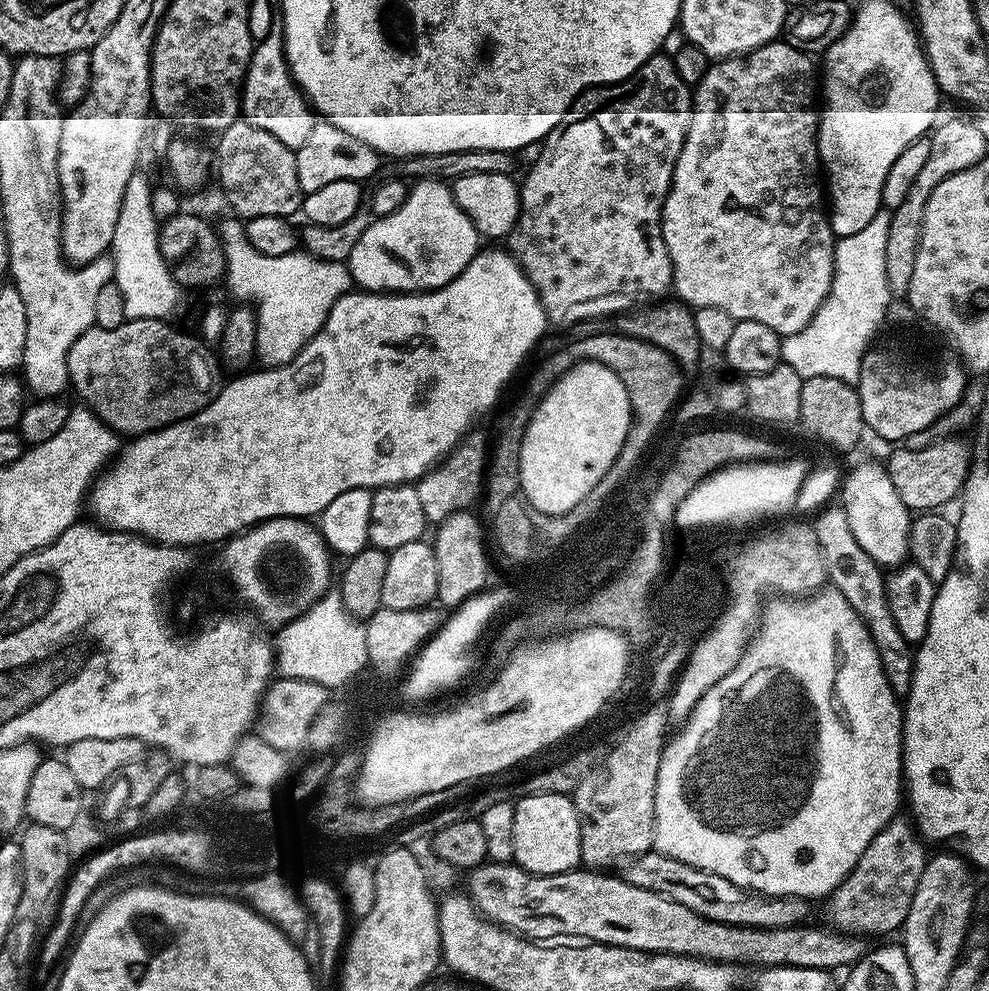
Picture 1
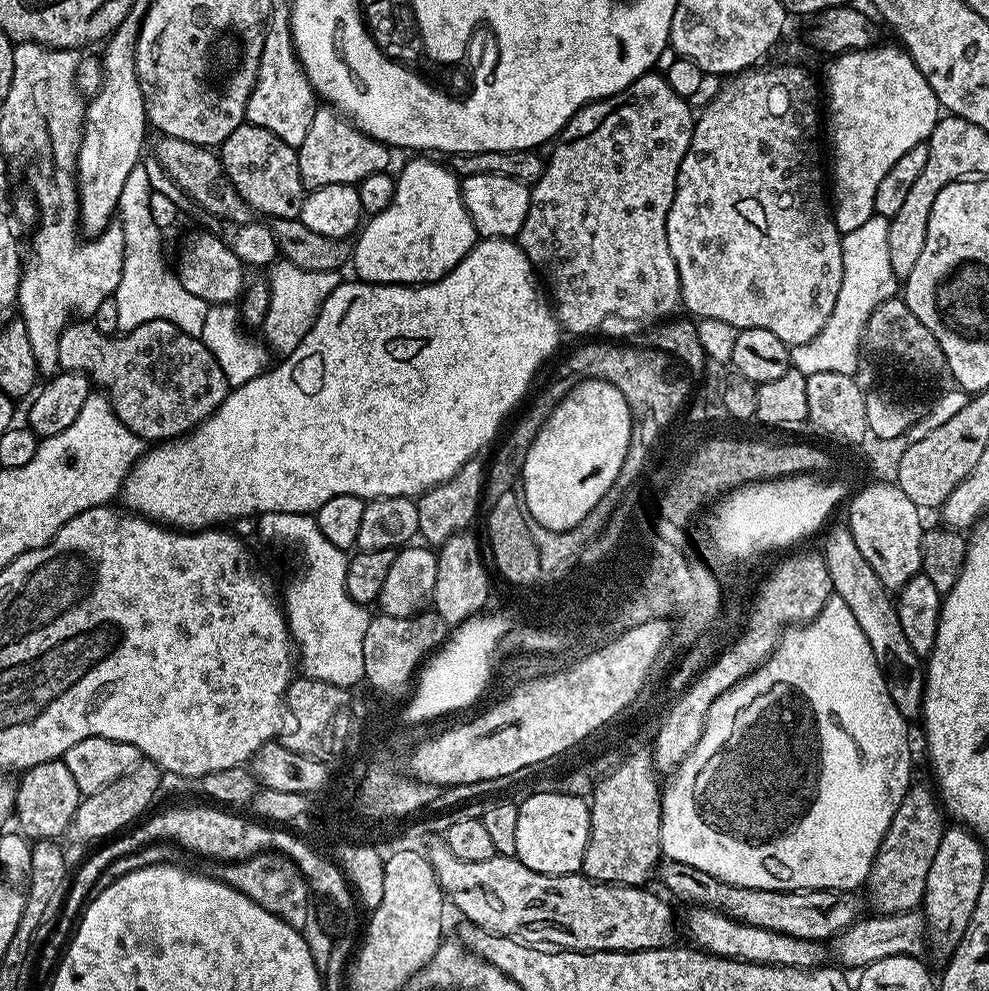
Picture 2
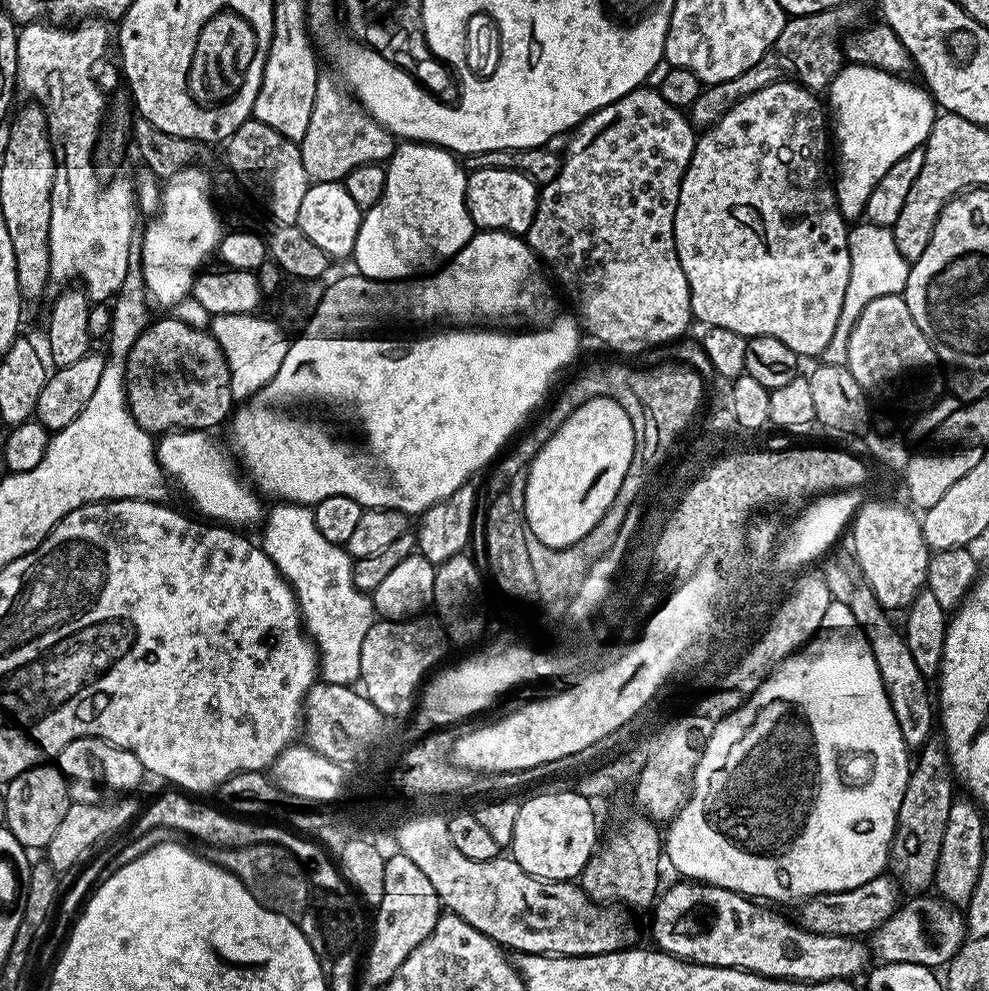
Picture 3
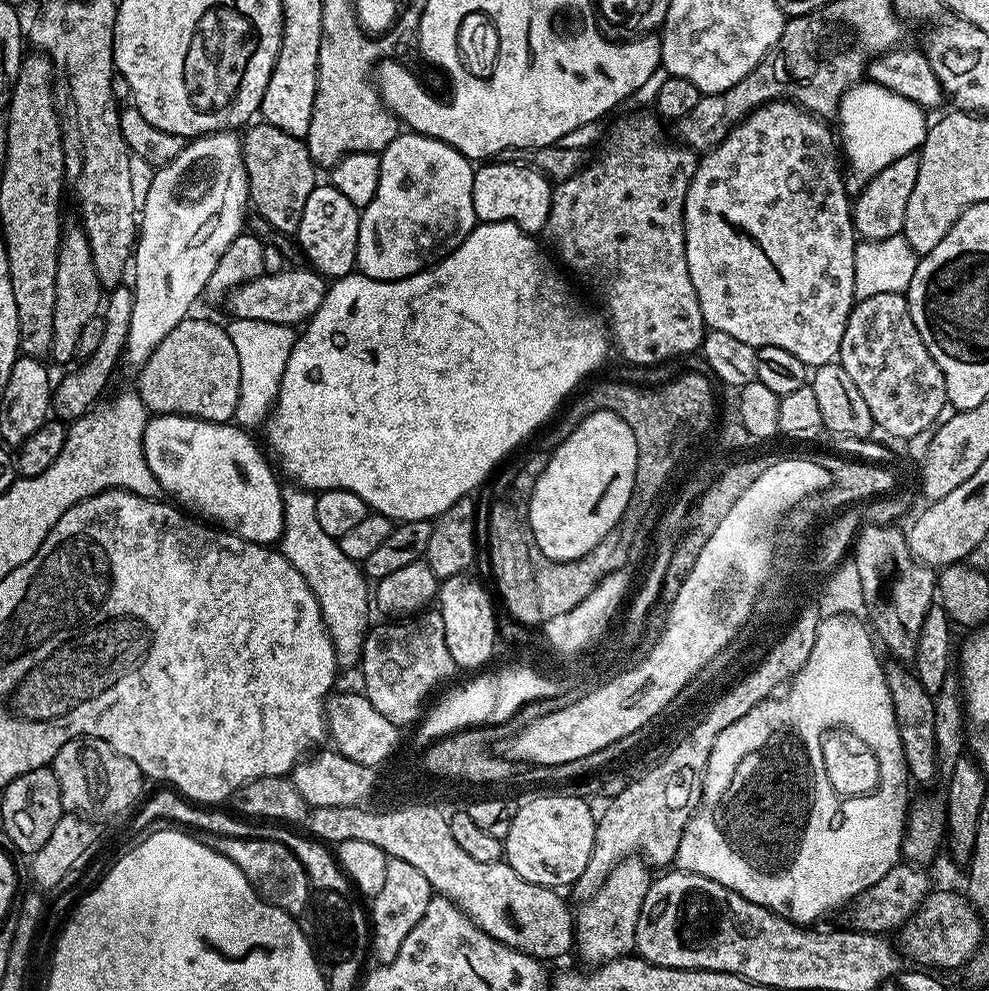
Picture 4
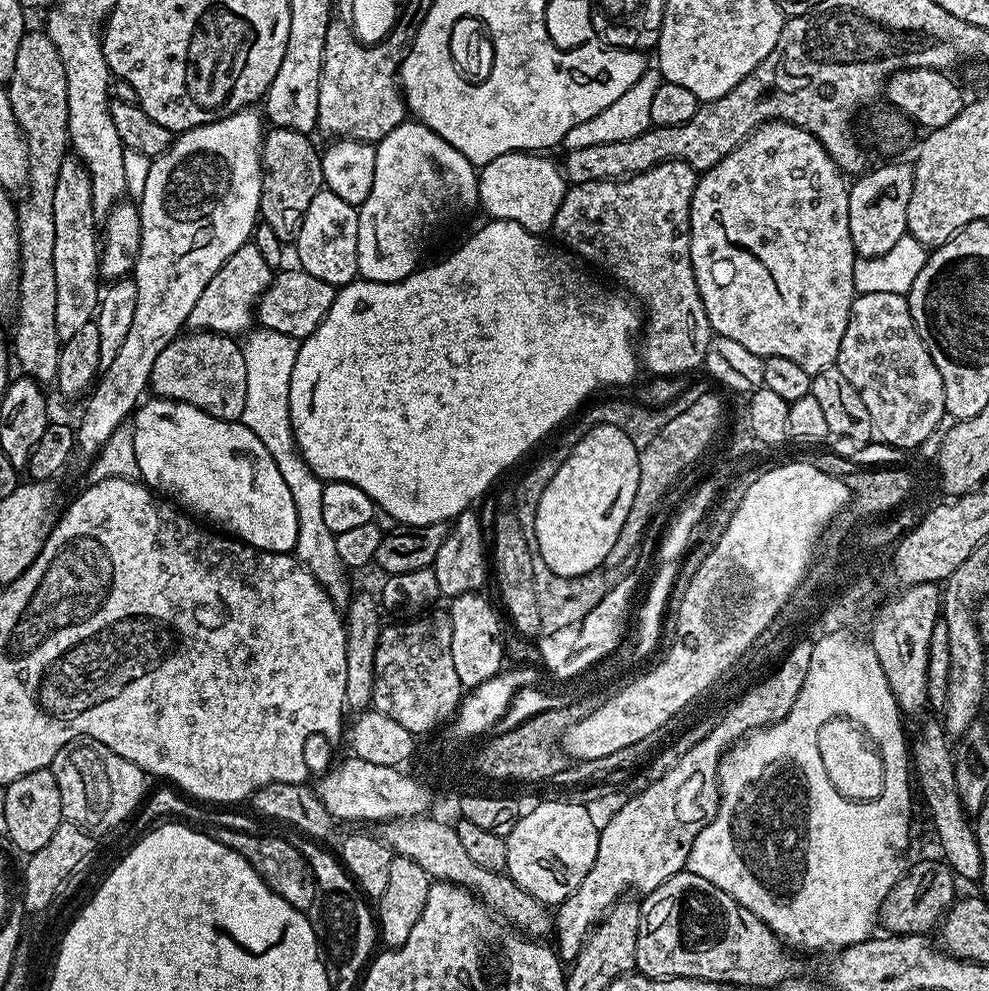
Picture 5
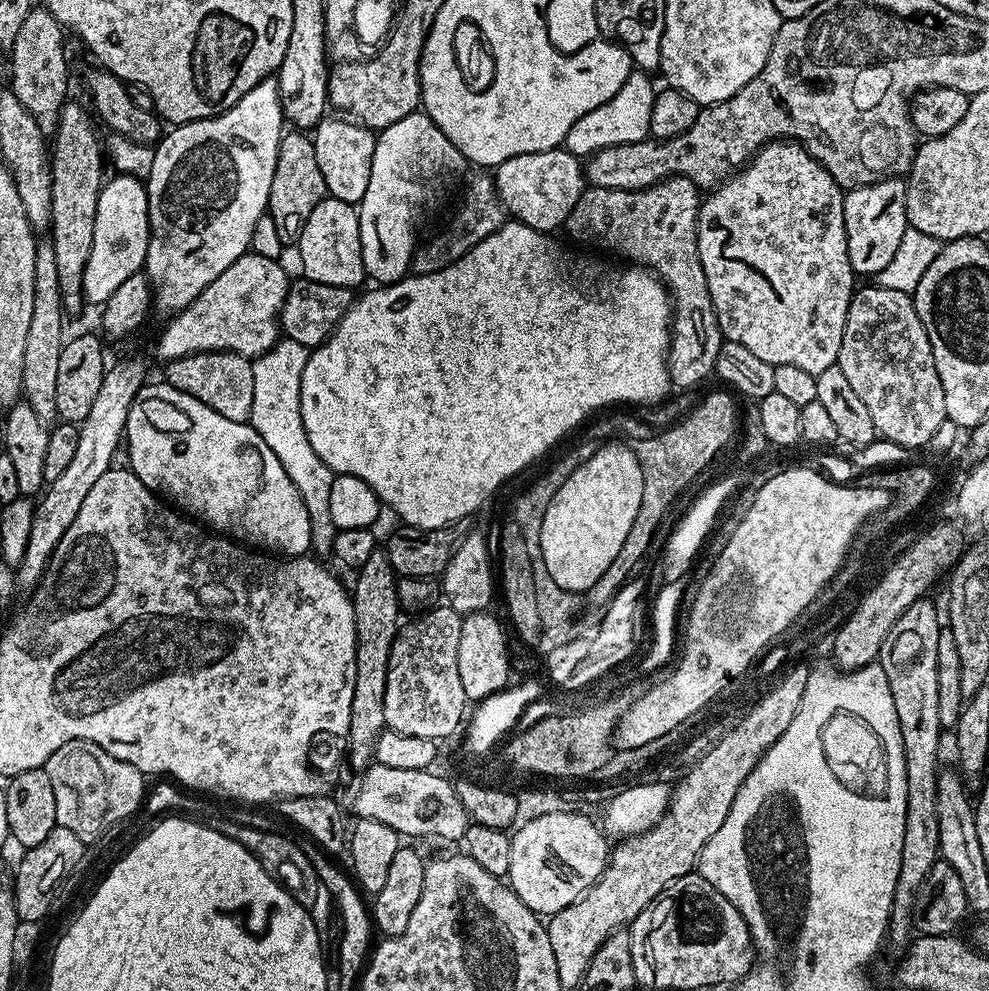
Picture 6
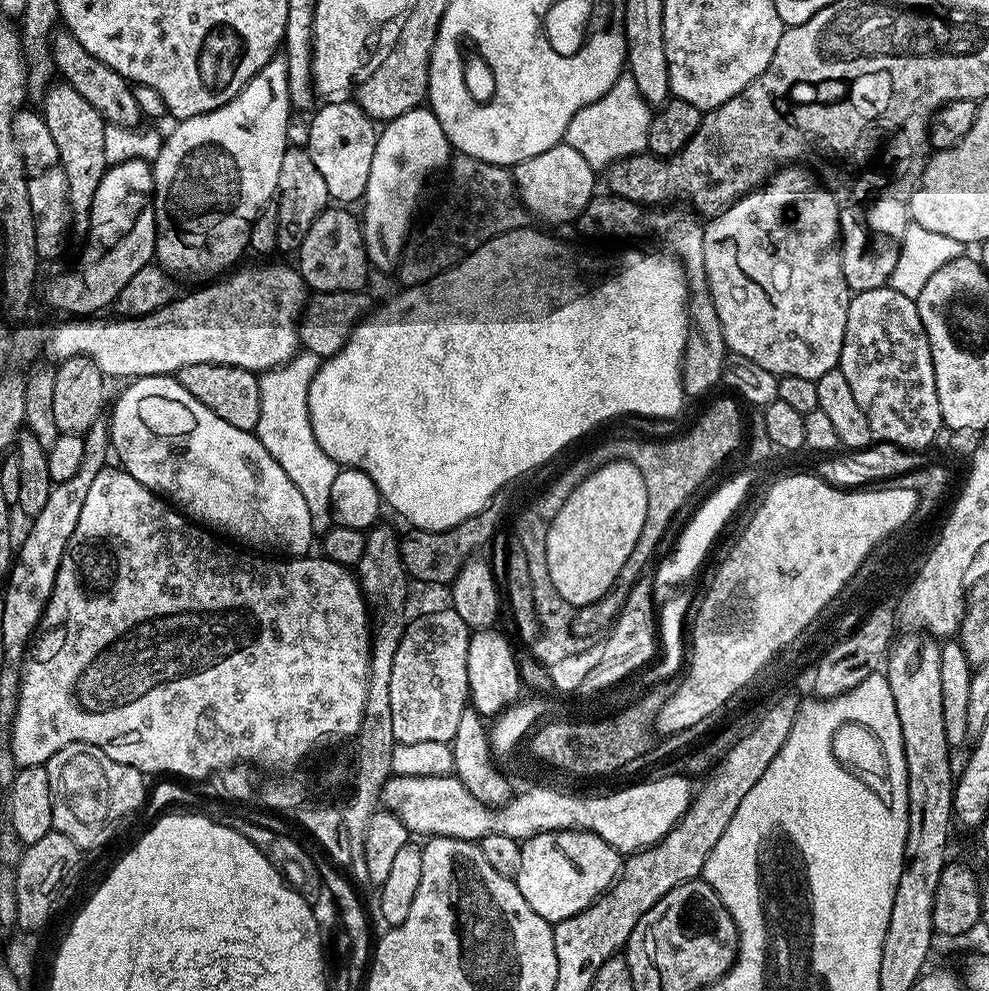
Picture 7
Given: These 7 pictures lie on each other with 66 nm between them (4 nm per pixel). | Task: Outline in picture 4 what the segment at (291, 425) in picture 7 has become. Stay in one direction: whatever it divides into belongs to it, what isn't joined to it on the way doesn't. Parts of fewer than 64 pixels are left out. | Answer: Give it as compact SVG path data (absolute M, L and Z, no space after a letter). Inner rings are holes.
M233 319L227 325L228 337L238 352L238 370L240 385L238 386L238 406L235 423L245 430L252 430L256 423L265 419L271 409L276 392L282 382L282 374L286 370L286 362L290 358L292 348L296 345L298 335L295 327L278 322L258 322L257 320ZM291 482L282 488L284 498L284 532L278 541L278 550L302 574L316 595L326 630L336 651L336 663L341 669L355 669L364 649L364 638L368 634L368 608L370 612L370 584L361 565L342 554L339 539L330 537L318 523L315 510L316 496L307 488Z

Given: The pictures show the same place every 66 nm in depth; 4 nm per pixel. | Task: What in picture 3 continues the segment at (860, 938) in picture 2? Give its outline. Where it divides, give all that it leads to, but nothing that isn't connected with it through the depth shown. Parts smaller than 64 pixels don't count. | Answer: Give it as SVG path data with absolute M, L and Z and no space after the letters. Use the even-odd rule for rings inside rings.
M916 894L908 899L871 933L870 948L875 959L885 964L910 962L933 970L943 969L954 958L954 954L958 954L964 941L965 913L936 894Z

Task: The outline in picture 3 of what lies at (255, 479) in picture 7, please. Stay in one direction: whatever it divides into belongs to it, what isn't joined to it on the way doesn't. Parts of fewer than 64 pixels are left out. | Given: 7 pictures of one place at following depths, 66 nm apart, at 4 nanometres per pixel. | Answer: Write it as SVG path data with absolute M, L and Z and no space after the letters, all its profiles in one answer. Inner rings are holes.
M173 430L163 433L154 444L156 461L161 471L165 477L170 478L173 485L176 483L192 499L201 517L224 526L259 525L266 512L265 505L260 505L261 497L242 475L233 453L227 447L224 449L222 445L215 444L208 436L211 435L204 430Z

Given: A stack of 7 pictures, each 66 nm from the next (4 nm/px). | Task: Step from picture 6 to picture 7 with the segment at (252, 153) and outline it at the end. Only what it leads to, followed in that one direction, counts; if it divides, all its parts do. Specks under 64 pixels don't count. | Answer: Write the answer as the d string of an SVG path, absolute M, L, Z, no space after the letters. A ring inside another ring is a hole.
M277 54L273 56L270 62L266 62L266 66L262 66L262 70L258 70L258 74L254 74L254 78L250 78L250 82L233 100L226 102L226 106L222 106L218 110L210 110L206 114L198 114L194 118L181 120L175 125L176 129L165 140L163 137L162 143L155 153L155 155L157 154L156 160L153 159L151 165L152 205L156 211L156 254L154 260L165 272L176 278L177 276L208 276L204 278L212 278L231 269L237 263L235 260L243 252L246 252L252 223L256 221L258 214L276 195L278 170L282 170L282 154L286 154L286 150L290 146L290 140L288 140L288 112L291 113L292 111L292 101L288 98L287 64L284 61L284 56Z

